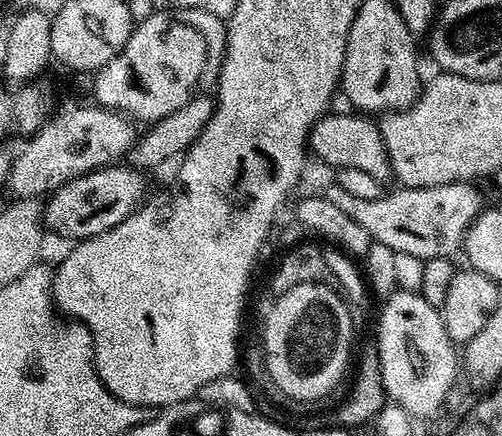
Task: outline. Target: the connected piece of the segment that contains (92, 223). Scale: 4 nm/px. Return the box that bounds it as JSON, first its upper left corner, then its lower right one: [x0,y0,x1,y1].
[44,162,148,242]

